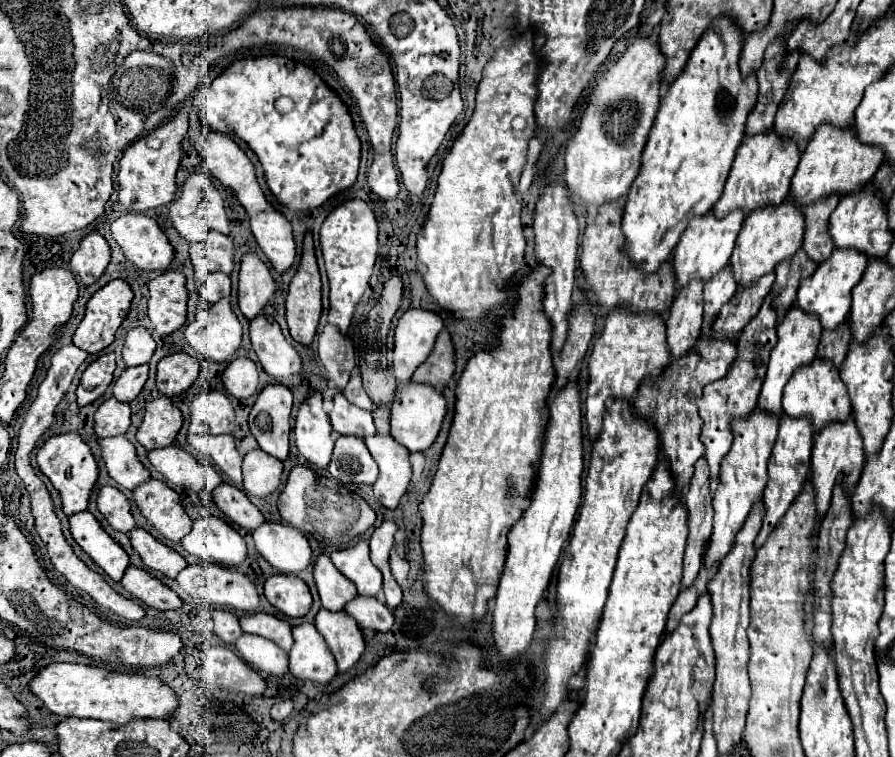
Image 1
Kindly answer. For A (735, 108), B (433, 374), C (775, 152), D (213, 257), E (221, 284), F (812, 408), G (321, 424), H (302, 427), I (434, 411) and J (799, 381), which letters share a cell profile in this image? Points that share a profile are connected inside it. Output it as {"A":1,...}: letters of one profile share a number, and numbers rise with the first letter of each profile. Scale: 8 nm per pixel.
{"A":1,"B":2,"C":3,"D":4,"E":5,"F":6,"G":7,"H":7,"I":8,"J":6}

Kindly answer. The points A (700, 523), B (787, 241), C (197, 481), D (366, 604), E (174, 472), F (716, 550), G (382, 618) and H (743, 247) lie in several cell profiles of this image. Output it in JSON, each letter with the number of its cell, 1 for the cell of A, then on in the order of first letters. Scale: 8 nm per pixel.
{"A":1,"B":2,"C":3,"D":4,"E":3,"F":5,"G":4,"H":2}

